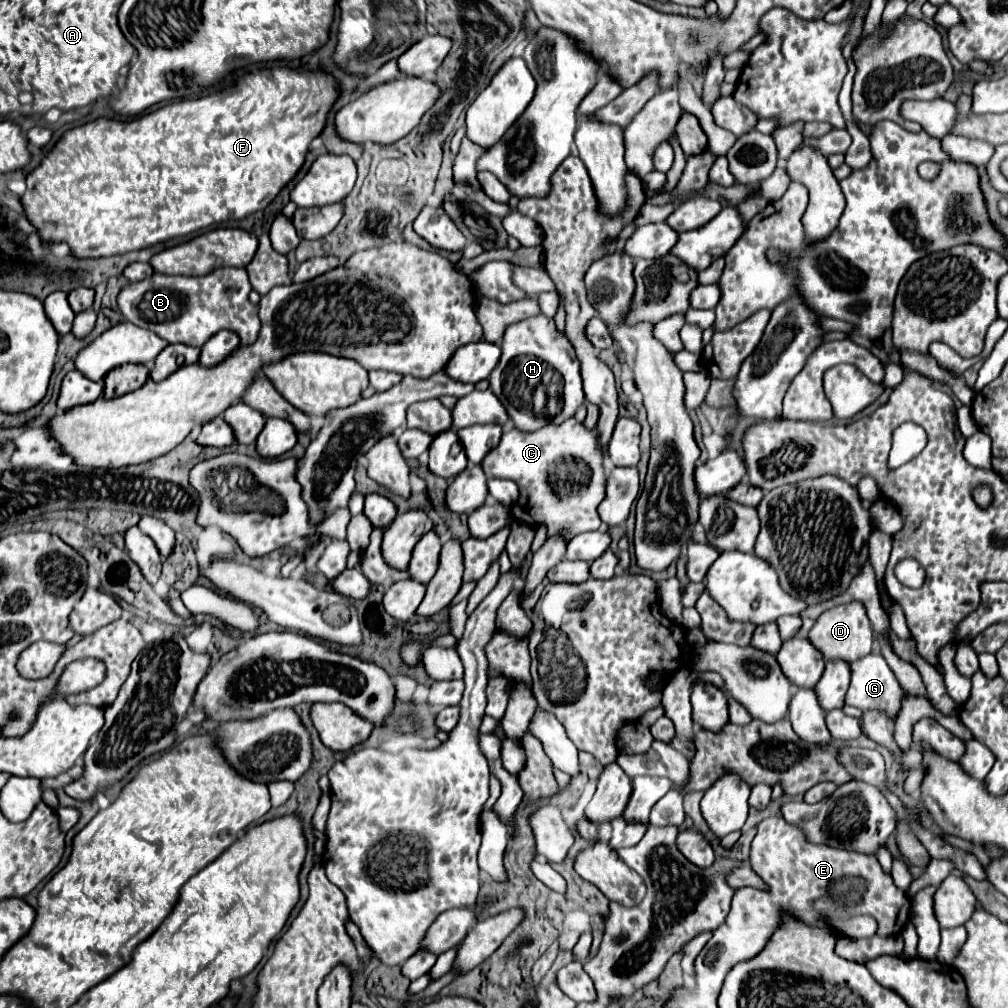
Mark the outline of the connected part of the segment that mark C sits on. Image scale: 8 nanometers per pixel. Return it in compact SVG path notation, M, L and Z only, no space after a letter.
M574 417L560 425L544 425L544 429L532 433L522 433L516 427L504 431L500 445L484 457L484 473L486 477L516 481L520 499L510 509L512 517L532 527L546 523L548 537L566 531L566 537L572 539L602 525L596 507L606 489L604 451L598 449L594 431L588 431Z

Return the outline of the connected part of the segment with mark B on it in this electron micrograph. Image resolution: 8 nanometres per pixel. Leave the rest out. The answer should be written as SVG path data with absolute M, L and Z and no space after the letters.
M221 267L204 277L154 273L144 281L126 285L118 295L118 305L126 321L154 331L168 343L202 347L214 333L230 329L238 333L242 345L248 345L256 341L260 331L258 311L248 301L250 291L246 268Z

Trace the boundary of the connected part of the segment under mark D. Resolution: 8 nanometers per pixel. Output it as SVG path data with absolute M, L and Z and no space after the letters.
M846 603L846 605L836 605L828 611L824 611L814 627L808 633L808 641L820 649L820 653L830 661L830 659L842 659L846 663L856 661L860 657L866 657L872 653L872 643L874 643L874 633L870 627L870 621L866 617L866 611L860 603Z

